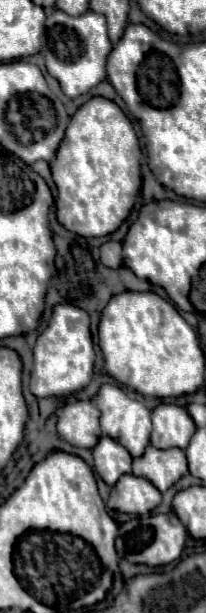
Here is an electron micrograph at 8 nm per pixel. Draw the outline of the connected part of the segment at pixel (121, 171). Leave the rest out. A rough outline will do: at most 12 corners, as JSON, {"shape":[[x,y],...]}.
{"shape":[[106,97],[70,119],[50,163],[56,217],[114,233],[140,193],[138,137]]}

